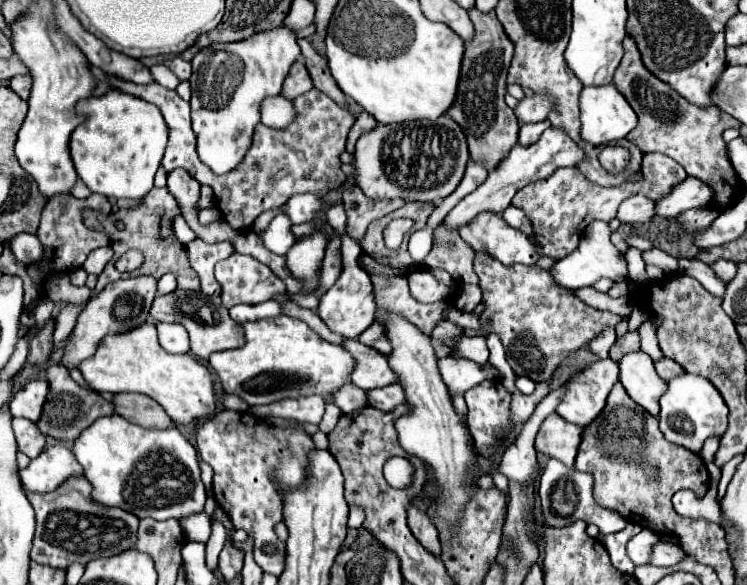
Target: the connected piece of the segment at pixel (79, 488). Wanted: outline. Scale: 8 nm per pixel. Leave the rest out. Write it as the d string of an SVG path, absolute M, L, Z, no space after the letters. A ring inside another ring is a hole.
M70 476L56 490L46 494L28 494L36 512L36 534L30 558L38 564L68 568L72 562L88 564L96 558L108 558L134 546L138 518L120 508L106 508L90 500L90 486L84 476Z

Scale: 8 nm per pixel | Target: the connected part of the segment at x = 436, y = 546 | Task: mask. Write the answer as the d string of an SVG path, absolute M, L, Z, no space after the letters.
M416 506L408 508L408 526L412 530L412 534L416 536L416 540L430 550L434 556L440 556L440 540L436 534L434 524L430 524L430 518L426 512L418 510Z

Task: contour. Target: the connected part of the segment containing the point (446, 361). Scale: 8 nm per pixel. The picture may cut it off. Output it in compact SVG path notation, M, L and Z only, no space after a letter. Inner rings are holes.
M440 358L438 360L440 366L440 374L442 380L448 388L448 394L452 396L452 402L464 402L464 392L484 380L492 380L496 378L496 370L490 364L478 366L478 364L470 364L468 360L454 360L454 358Z

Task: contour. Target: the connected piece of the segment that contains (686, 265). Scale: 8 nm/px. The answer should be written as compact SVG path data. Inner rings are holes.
M678 258L678 270L680 272L686 272L694 278L698 278L698 282L714 296L718 298L724 298L724 292L726 292L726 282L720 280L714 270L706 264L698 264L698 260L688 260L688 258Z

